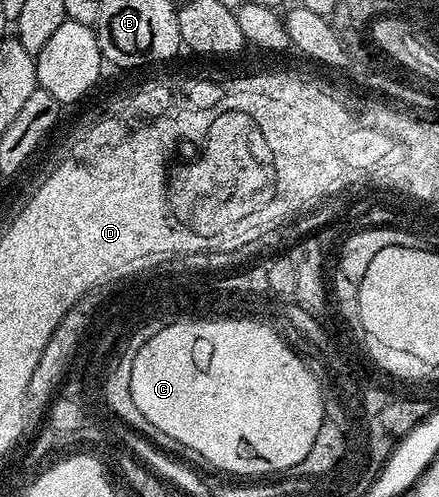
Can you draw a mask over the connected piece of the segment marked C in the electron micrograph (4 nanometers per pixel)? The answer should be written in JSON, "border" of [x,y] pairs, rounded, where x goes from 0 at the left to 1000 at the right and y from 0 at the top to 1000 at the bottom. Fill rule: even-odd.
{"border":[[[531,642],[510,654],[437,654],[435,650],[412,650],[371,666],[374,674],[355,674],[355,680],[337,686],[335,696],[317,704],[305,718],[305,734],[296,751],[296,791],[305,799],[305,815],[319,817],[328,835],[355,851],[355,859],[374,859],[383,875],[401,875],[401,883],[419,883],[428,899],[446,899],[446,907],[465,907],[483,932],[515,936],[526,948],[540,952],[563,952],[579,948],[588,960],[613,960],[626,948],[656,952],[665,942],[674,942],[706,911],[706,895],[715,895],[715,877],[724,873],[724,863],[736,855],[738,807],[729,771],[713,755],[704,732],[649,684],[636,664],[617,666],[608,648],[592,648],[588,642]]]}

